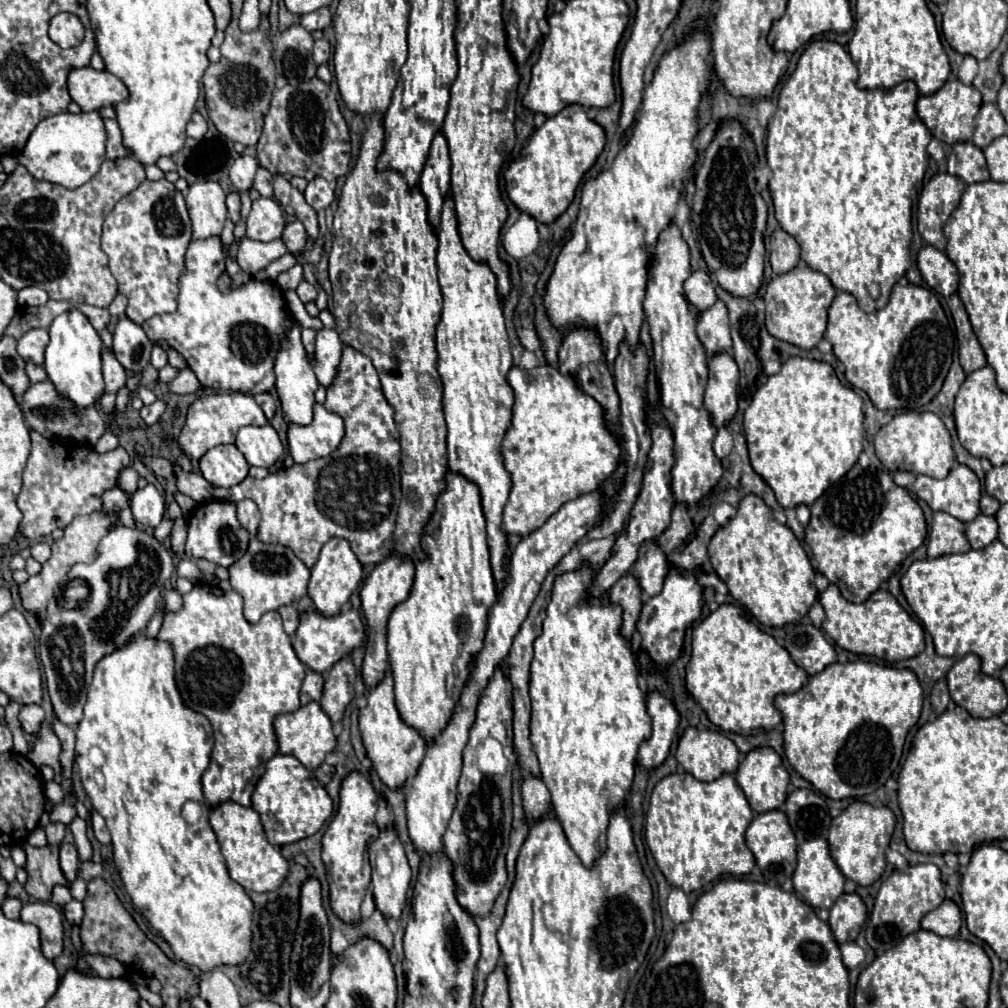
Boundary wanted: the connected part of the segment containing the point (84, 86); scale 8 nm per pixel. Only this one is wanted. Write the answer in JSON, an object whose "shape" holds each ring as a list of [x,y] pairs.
{"shape":[[[90,66],[76,68],[68,74],[68,90],[72,100],[84,110],[100,110],[102,106],[116,106],[118,102],[128,100],[128,88],[120,78]]]}

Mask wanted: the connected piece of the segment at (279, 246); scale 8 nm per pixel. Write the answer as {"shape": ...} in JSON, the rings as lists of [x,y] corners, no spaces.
{"shape":[[[242,238],[240,246],[238,246],[236,262],[246,274],[254,276],[262,268],[266,268],[270,262],[284,256],[286,252],[288,250],[284,248],[284,242],[280,238],[272,240],[272,242],[254,242],[250,238]]]}

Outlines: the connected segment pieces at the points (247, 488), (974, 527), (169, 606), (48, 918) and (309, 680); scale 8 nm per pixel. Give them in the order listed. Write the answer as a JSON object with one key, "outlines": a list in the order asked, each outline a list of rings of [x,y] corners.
{"outlines":[[[[346,346],[342,352],[342,362],[338,368],[336,380],[328,386],[326,392],[326,402],[324,408],[338,414],[344,424],[346,424],[346,436],[342,438],[340,448],[332,452],[332,456],[312,460],[306,464],[294,464],[290,468],[282,468],[274,474],[268,474],[262,480],[256,478],[244,478],[240,484],[232,488],[214,488],[210,482],[204,480],[202,474],[192,474],[192,472],[182,472],[174,468],[174,474],[178,478],[178,490],[196,502],[208,500],[210,496],[220,498],[220,500],[254,500],[260,514],[262,522],[258,528],[258,540],[264,542],[274,542],[274,544],[284,544],[296,552],[296,556],[312,568],[318,560],[320,548],[330,540],[330,538],[344,538],[356,558],[362,564],[378,564],[380,560],[386,558],[388,550],[392,548],[392,532],[394,532],[394,518],[398,512],[400,504],[400,436],[394,424],[394,410],[386,402],[378,372],[372,366],[372,360],[368,360],[364,354],[356,352],[354,348]]],[[[978,514],[976,520],[966,524],[966,538],[974,550],[986,548],[990,542],[998,538],[998,524],[994,516]]],[[[166,590],[164,594],[164,602],[166,602],[166,610],[180,610],[180,604],[182,604],[182,596],[176,592],[176,590]]],[[[42,901],[28,902],[22,906],[20,918],[24,922],[38,926],[42,954],[48,960],[54,960],[56,956],[60,956],[64,926],[62,926],[62,913],[56,905]]],[[[306,670],[306,678],[302,682],[302,690],[300,690],[300,704],[306,706],[308,702],[318,702],[322,696],[322,674]]]]}

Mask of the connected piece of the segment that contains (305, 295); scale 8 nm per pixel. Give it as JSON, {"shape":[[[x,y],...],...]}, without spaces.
{"shape":[[[302,280],[300,284],[298,284],[298,288],[296,288],[296,294],[298,294],[298,298],[306,304],[306,302],[312,302],[312,300],[316,300],[316,288],[312,286],[312,284],[308,284],[306,280]]]}

